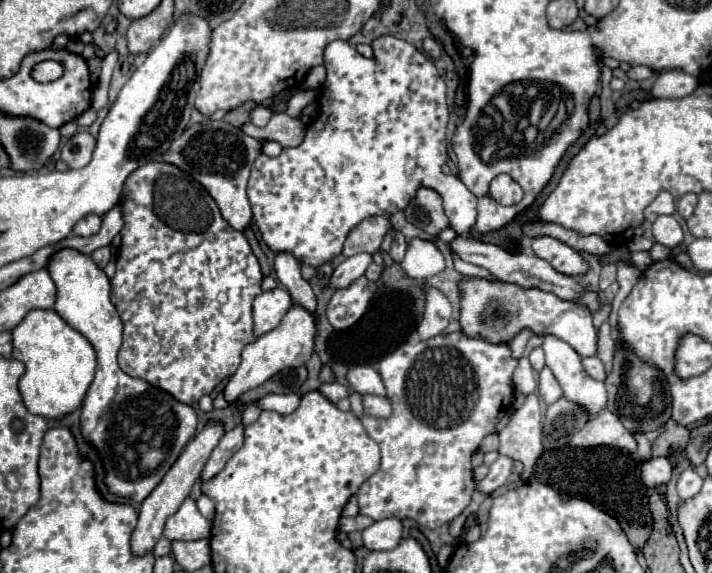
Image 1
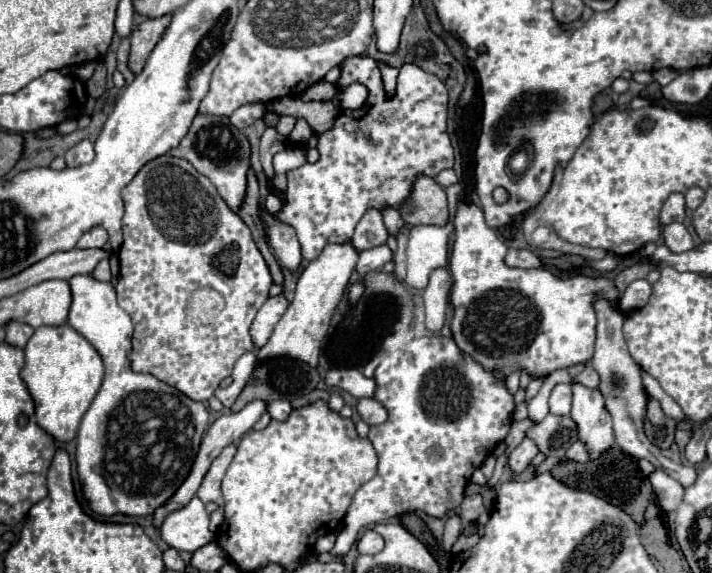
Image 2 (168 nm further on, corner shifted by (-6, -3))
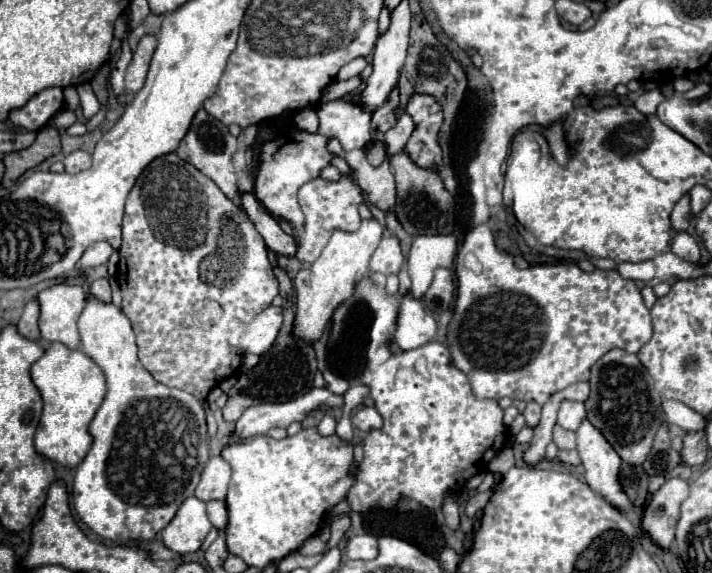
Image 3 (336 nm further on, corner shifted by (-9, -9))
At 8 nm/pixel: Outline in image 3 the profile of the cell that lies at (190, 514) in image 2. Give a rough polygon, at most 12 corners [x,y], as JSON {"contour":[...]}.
{"contour":[[186,498],[160,532],[178,554],[198,552],[212,522],[206,504]]}

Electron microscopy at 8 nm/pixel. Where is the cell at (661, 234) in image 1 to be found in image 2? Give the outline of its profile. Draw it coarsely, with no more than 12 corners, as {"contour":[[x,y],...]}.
{"contour":[[681,222],[663,228],[669,250],[693,248],[691,234]]}

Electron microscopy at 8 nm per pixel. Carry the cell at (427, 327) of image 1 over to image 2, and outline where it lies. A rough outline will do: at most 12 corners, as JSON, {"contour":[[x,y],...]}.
{"contour":[[437,268],[423,290],[427,328],[445,324],[447,298],[453,278]]}

